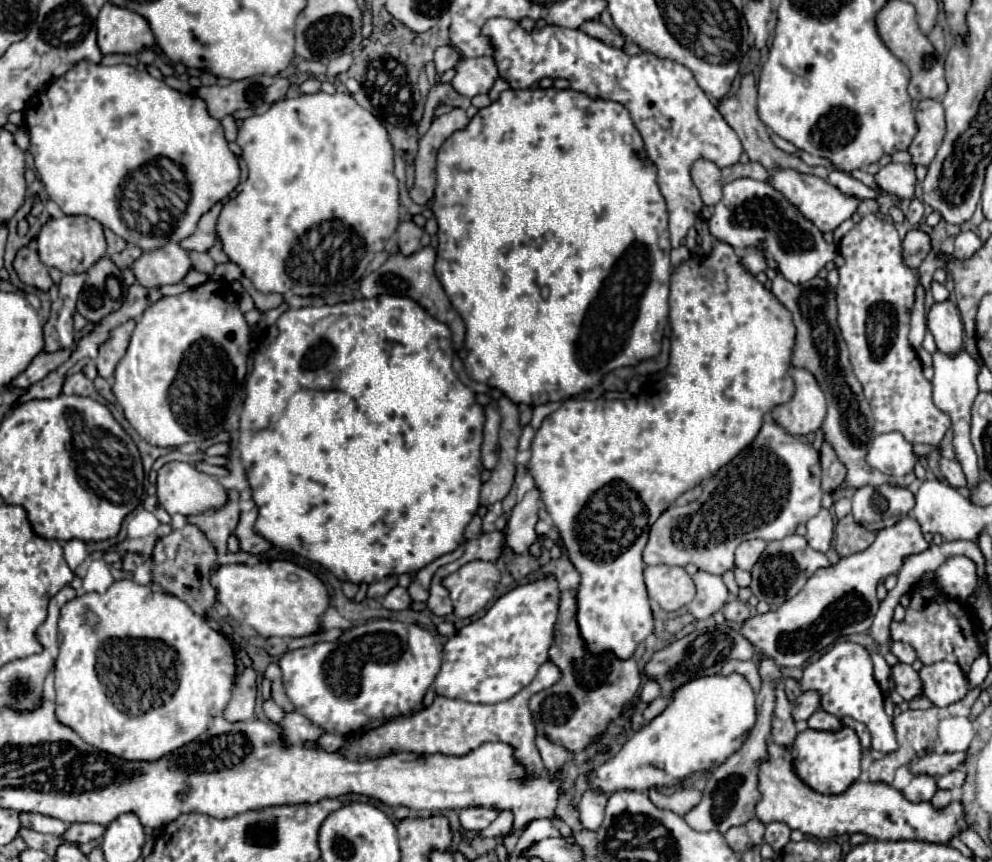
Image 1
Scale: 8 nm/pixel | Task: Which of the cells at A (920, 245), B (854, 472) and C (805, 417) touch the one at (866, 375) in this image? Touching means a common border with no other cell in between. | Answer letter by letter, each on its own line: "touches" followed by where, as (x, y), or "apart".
A: touches (902, 258)
B: touches (852, 365)
C: apart

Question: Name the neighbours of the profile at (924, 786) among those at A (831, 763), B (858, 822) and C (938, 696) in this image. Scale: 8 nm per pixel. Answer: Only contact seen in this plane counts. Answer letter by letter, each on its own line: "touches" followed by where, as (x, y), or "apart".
A: apart
B: touches (913, 801)
C: apart

